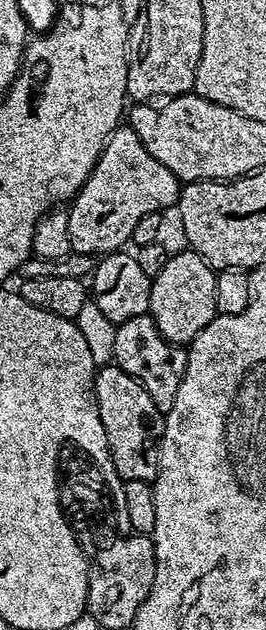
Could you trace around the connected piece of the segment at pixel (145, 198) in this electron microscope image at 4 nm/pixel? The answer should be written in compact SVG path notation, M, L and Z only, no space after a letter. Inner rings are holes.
M119 125L117 130L110 133L110 139L106 142L106 147L102 150L88 180L69 203L68 213L71 216L124 216L124 218L120 220L114 218L108 222L100 222L96 218L68 220L68 224L72 226L90 226L86 230L72 230L71 251L75 254L90 255L90 248L96 246L90 242L92 236L94 238L98 236L98 242L104 242L106 236L112 240L122 234L132 238L133 229L144 216L148 216L149 213L166 212L169 206L171 209L177 203L179 193L179 178L168 168L164 168L164 164L160 164L160 160L156 160L156 156L152 156L148 148L144 148L140 136L136 136L136 132L130 129L129 125ZM110 210L118 210L118 212L110 214ZM98 226L108 226L108 228L104 230Z

